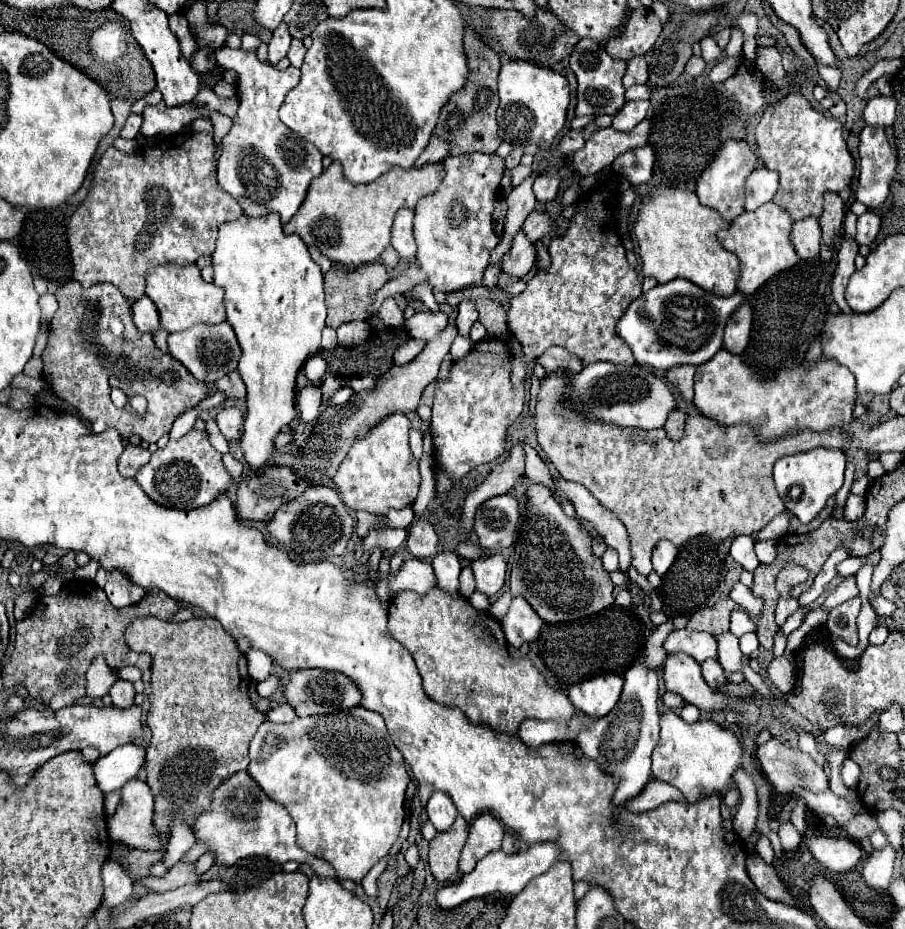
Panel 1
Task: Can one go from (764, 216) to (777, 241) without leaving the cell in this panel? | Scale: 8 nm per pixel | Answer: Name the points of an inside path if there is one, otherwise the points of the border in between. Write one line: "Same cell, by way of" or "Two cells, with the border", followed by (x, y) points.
Same cell, by way of (764, 231)

